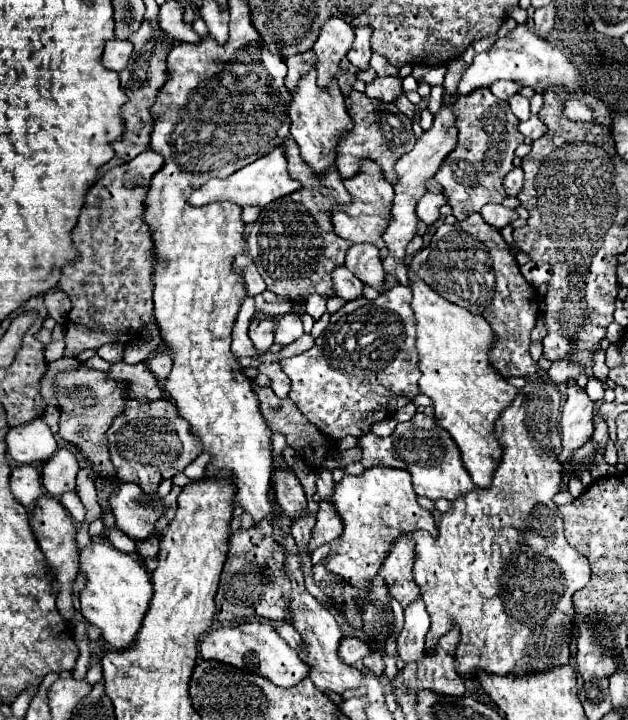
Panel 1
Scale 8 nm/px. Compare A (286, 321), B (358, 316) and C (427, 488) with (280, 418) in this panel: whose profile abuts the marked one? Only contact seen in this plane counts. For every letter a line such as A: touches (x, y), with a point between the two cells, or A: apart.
A: apart
B: touches (308, 420)
C: touches (361, 452)

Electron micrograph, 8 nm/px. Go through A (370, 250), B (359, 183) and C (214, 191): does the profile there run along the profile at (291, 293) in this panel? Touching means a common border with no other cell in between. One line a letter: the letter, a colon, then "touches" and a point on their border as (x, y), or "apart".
A: touches (346, 253)
B: touches (334, 229)
C: touches (282, 197)

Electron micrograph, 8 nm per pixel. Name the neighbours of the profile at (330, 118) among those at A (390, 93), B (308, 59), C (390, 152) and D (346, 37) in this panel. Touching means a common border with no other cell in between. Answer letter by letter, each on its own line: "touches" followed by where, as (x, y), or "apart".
A: apart
B: touches (301, 78)
C: touches (342, 137)
D: touches (321, 86)

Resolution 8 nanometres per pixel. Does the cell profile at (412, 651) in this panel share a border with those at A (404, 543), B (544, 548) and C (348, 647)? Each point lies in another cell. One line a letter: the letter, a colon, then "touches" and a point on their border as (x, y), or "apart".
A: touches (412, 602)
B: touches (429, 623)
C: apart

